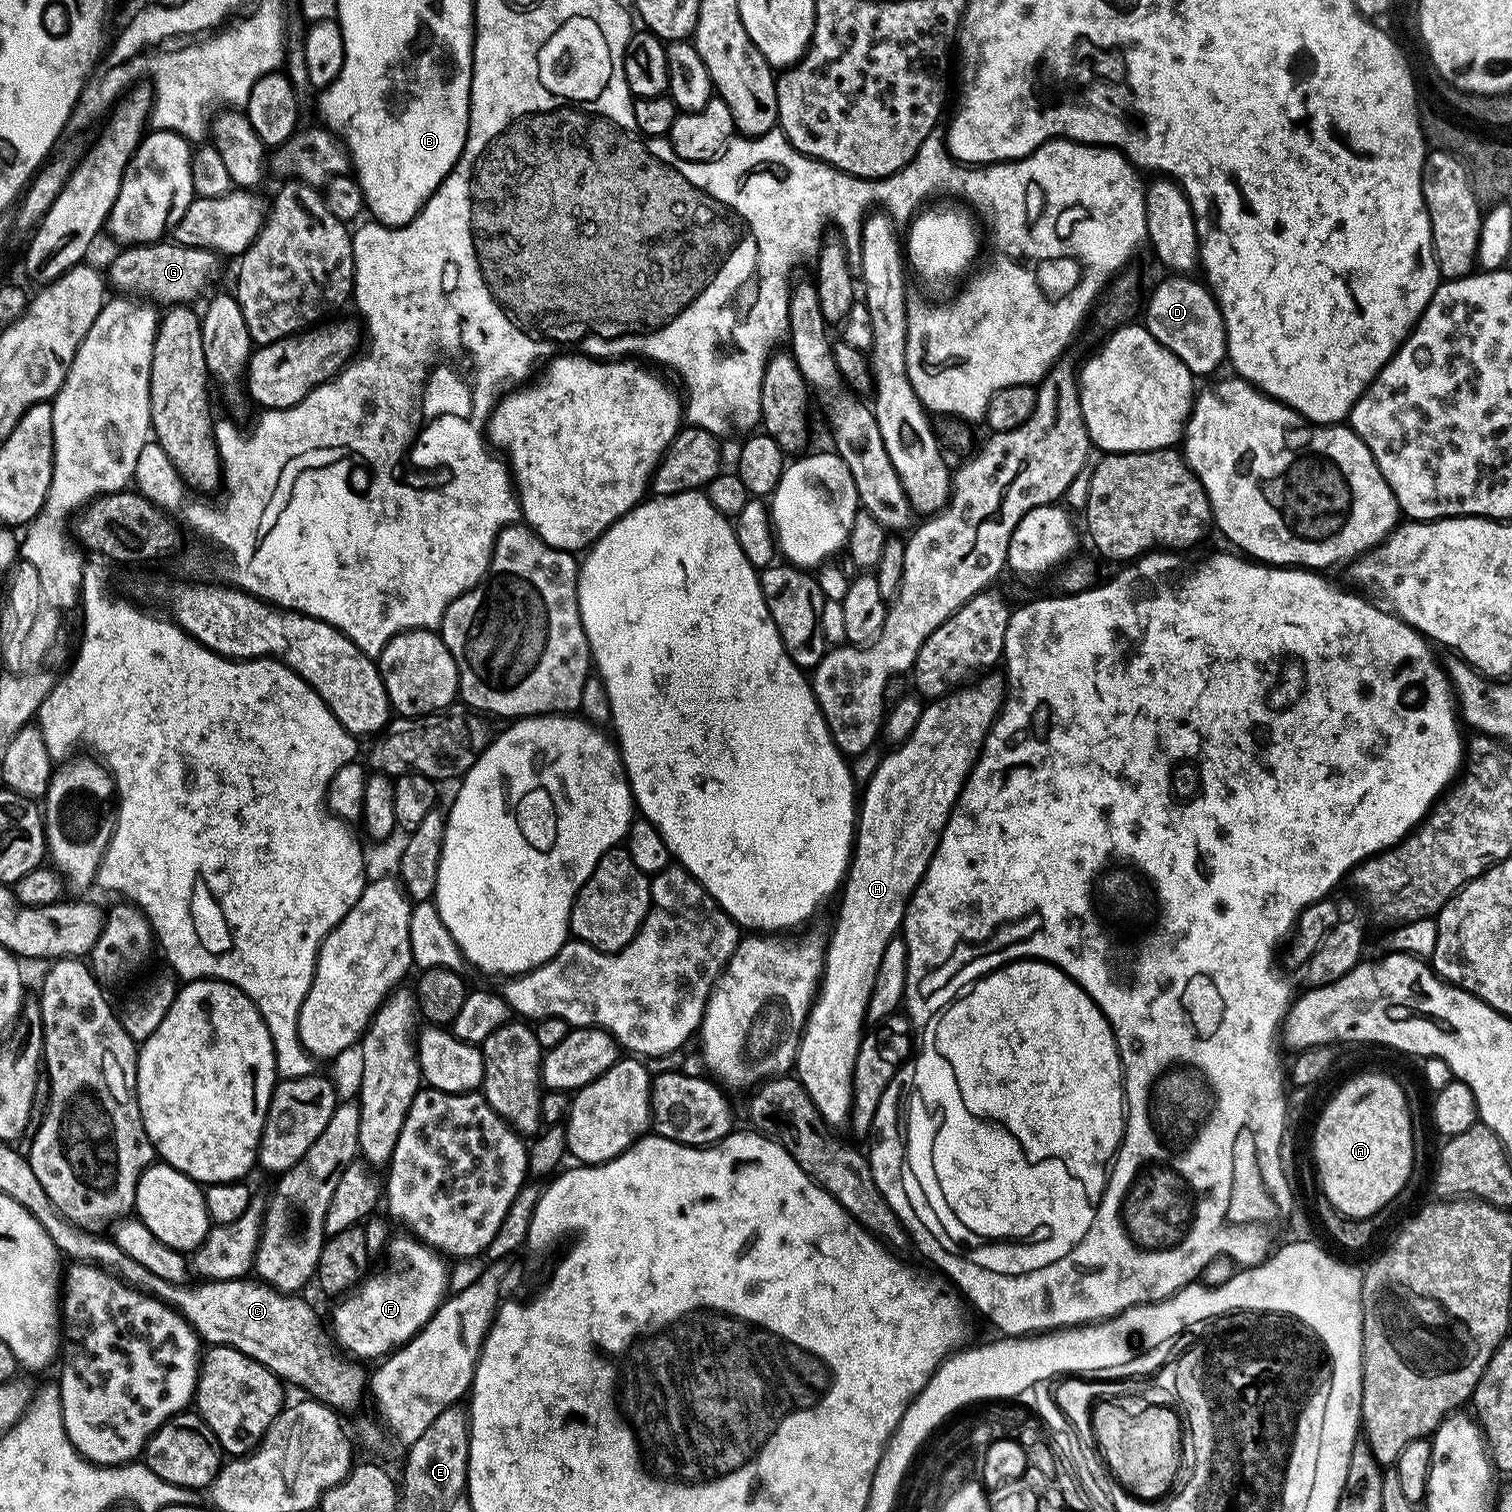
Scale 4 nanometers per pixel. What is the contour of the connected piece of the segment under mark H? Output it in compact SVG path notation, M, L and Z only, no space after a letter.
M985 674L967 686L957 688L955 692L931 701L918 718L918 726L914 726L904 743L892 750L889 756L888 753L881 755L876 773L867 777L865 784L868 785L865 788L863 785L852 862L838 896L840 909L836 912L836 929L832 937L829 935L826 940L824 973L820 976L820 987L804 1023L794 1065L796 1079L810 1094L818 1114L829 1126L847 1125L850 1120L854 1064L866 1031L868 1003L870 994L874 994L874 982L882 966L882 953L904 927L908 903L924 879L930 858L940 845L940 835L952 813L952 807L964 789L966 778L980 759L988 731L1004 706L1006 680L1003 675L996 675Z

